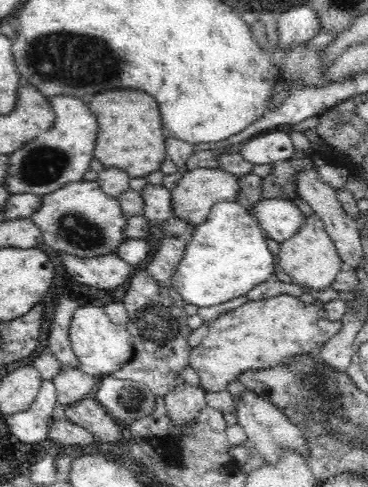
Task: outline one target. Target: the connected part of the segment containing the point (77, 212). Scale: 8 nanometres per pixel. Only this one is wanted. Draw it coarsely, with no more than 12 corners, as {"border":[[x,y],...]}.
{"border":[[97,181],[43,196],[41,241],[77,257],[151,253],[124,236],[127,216]]}

